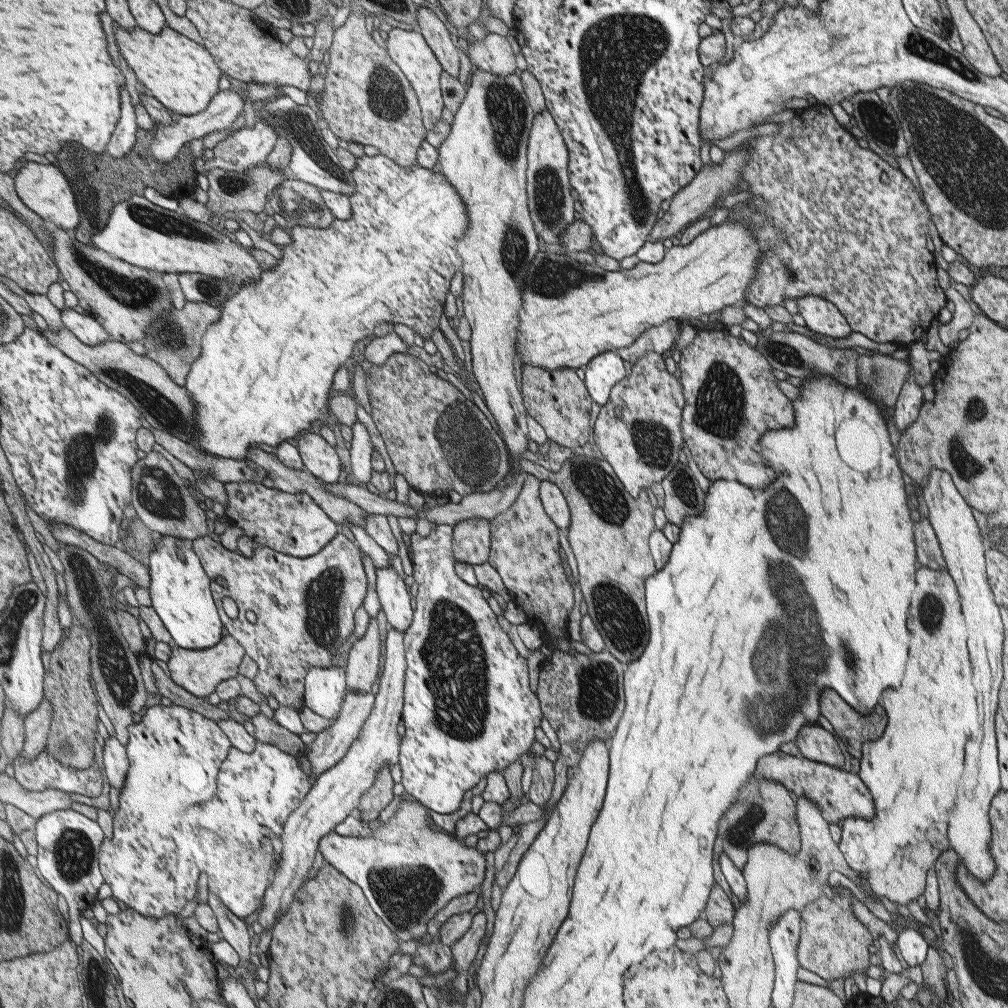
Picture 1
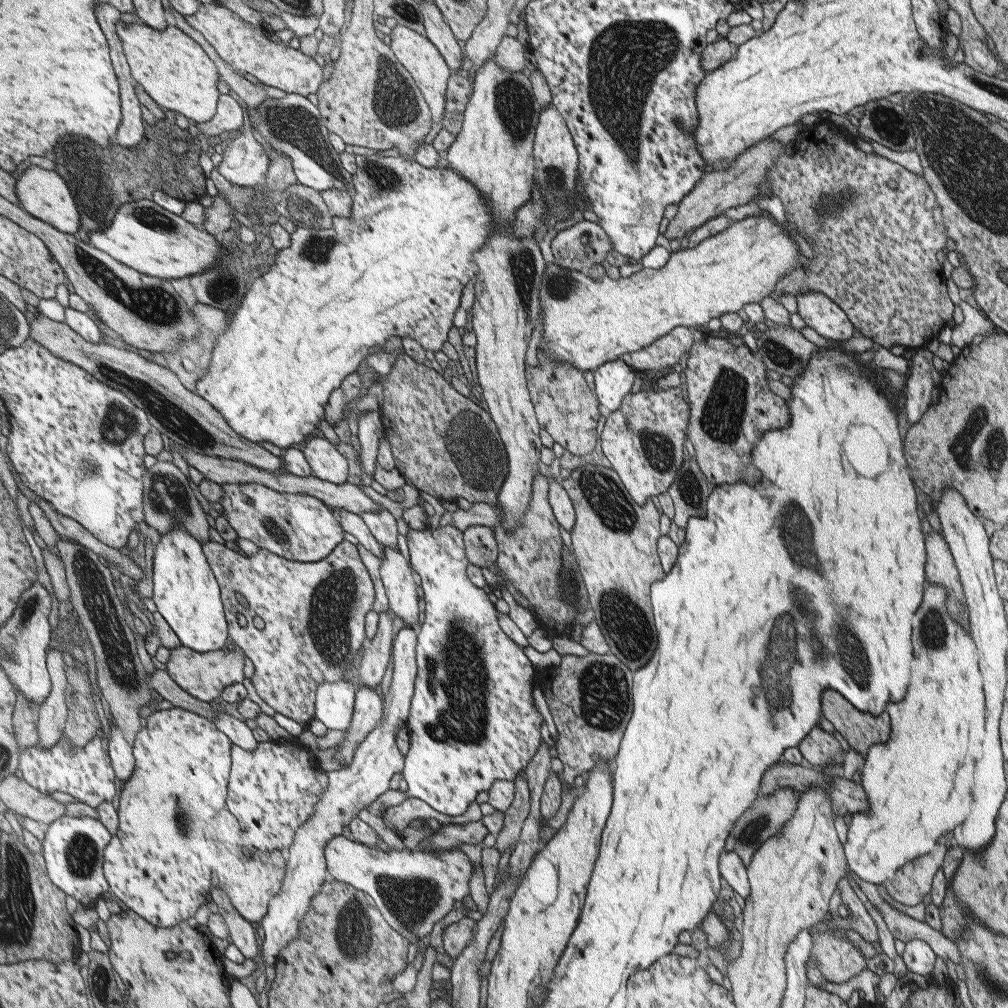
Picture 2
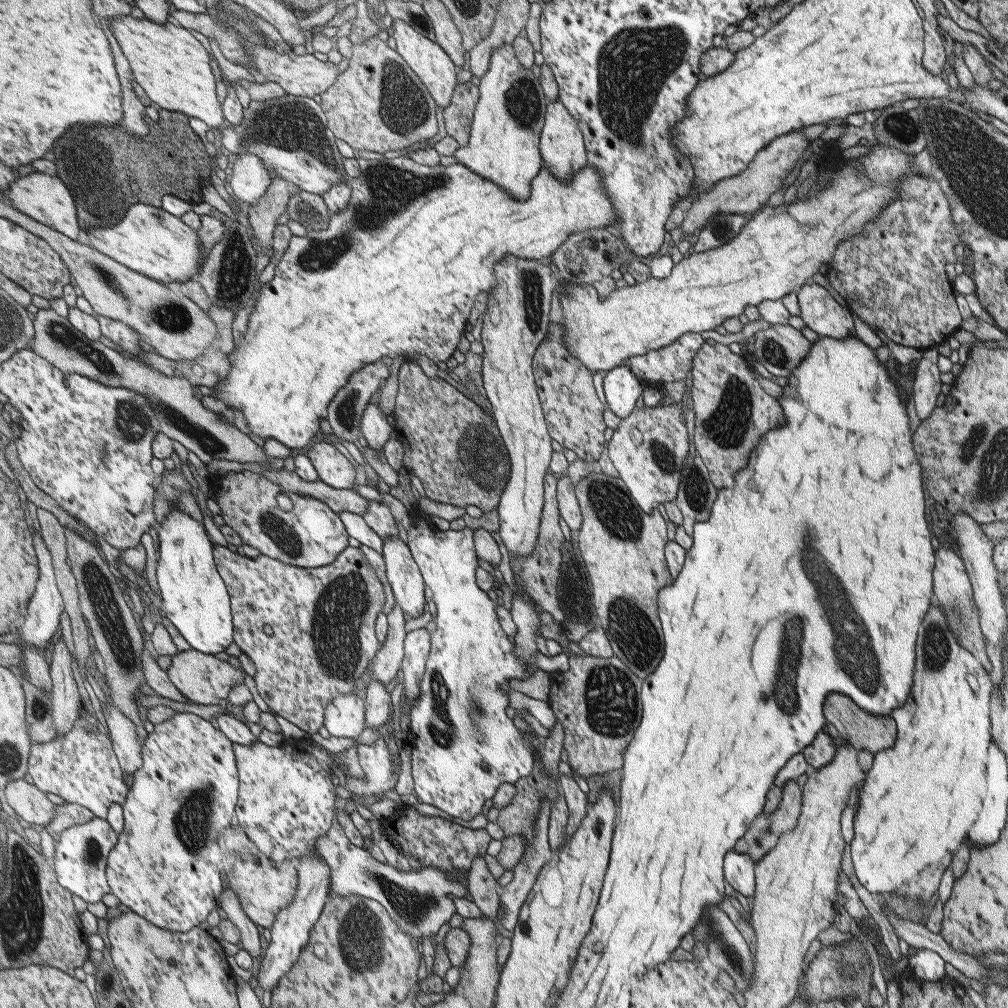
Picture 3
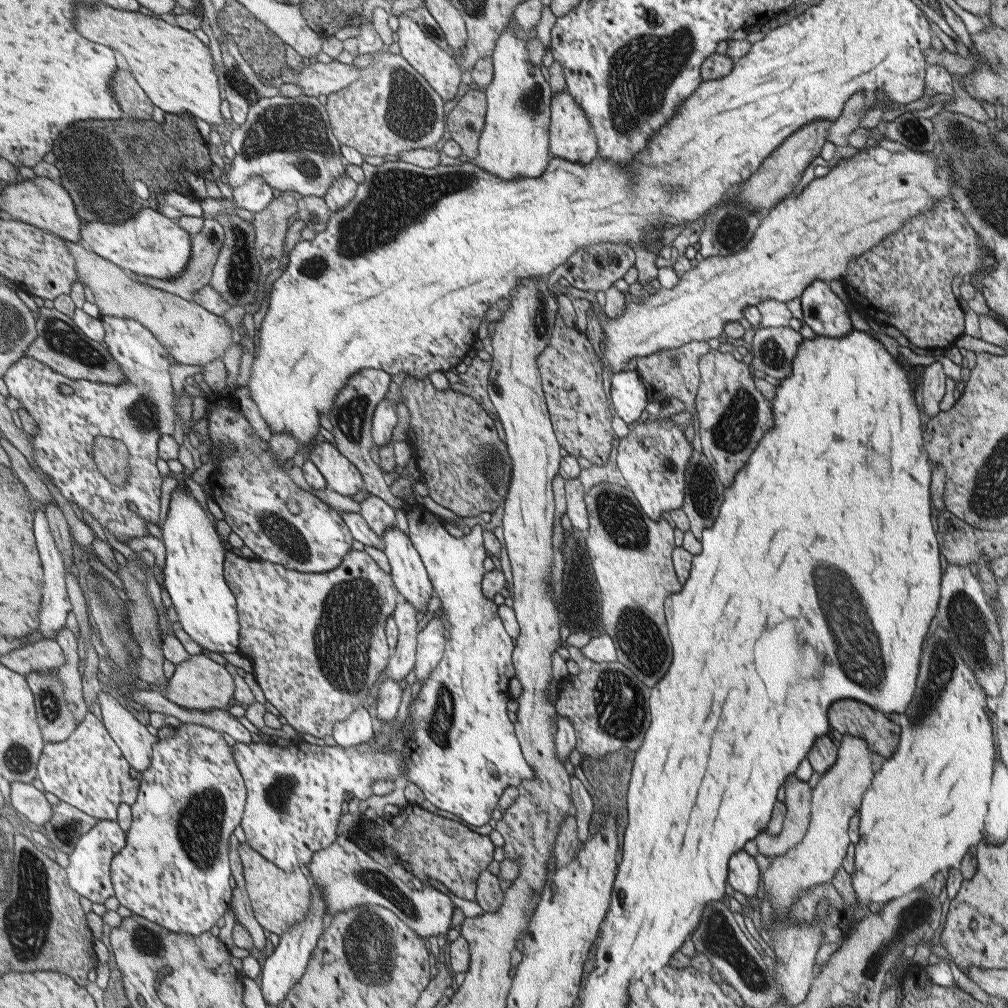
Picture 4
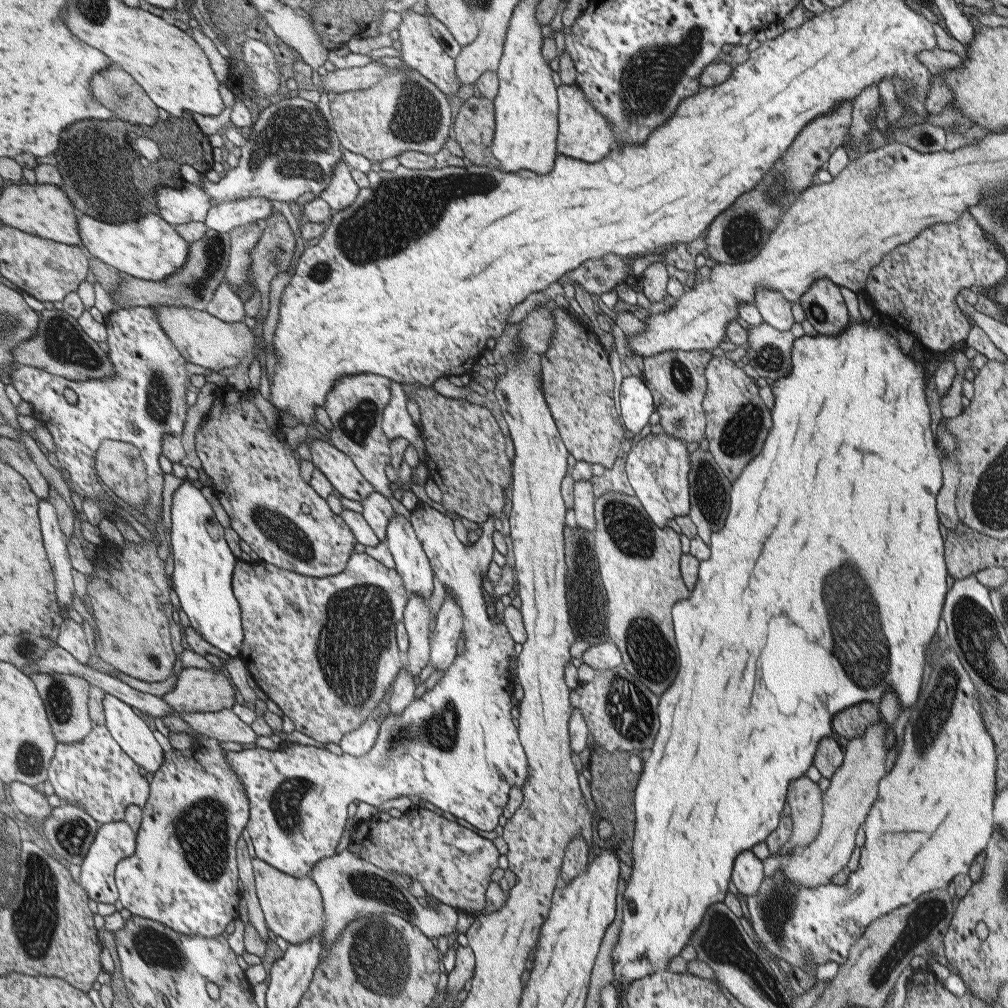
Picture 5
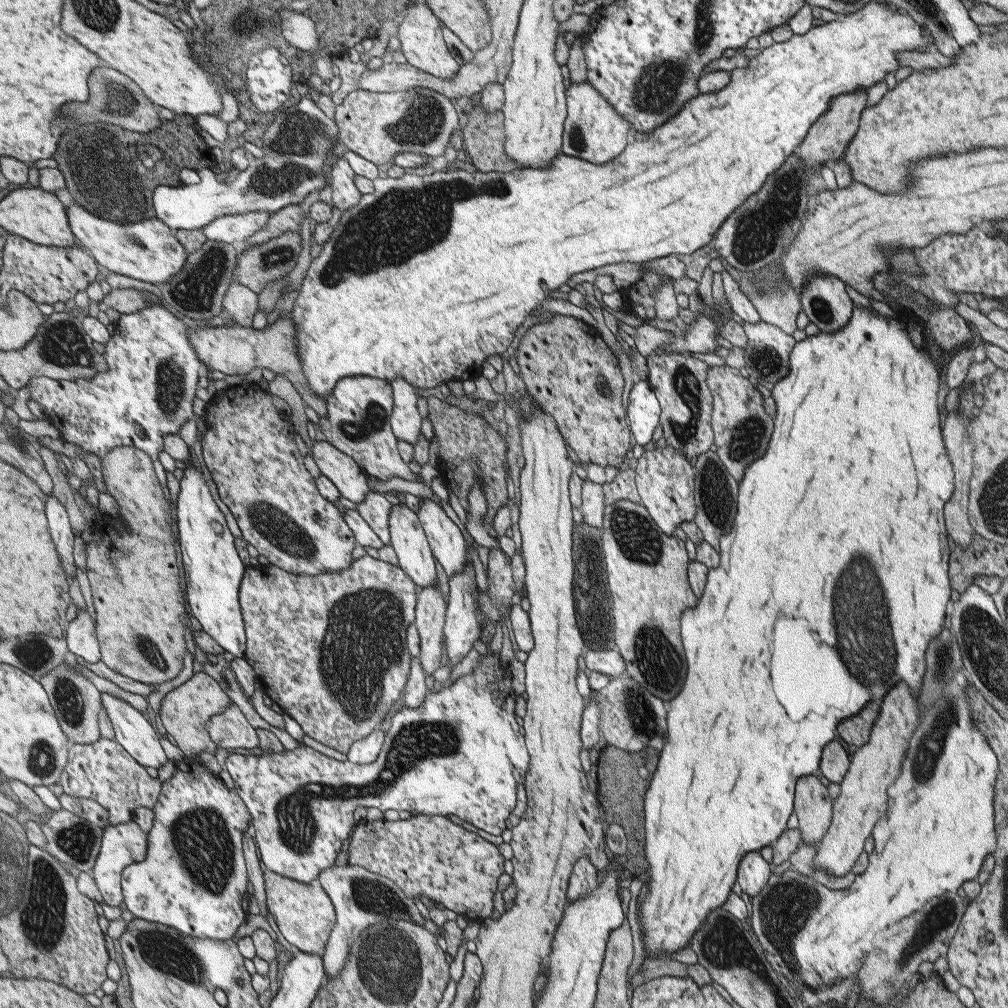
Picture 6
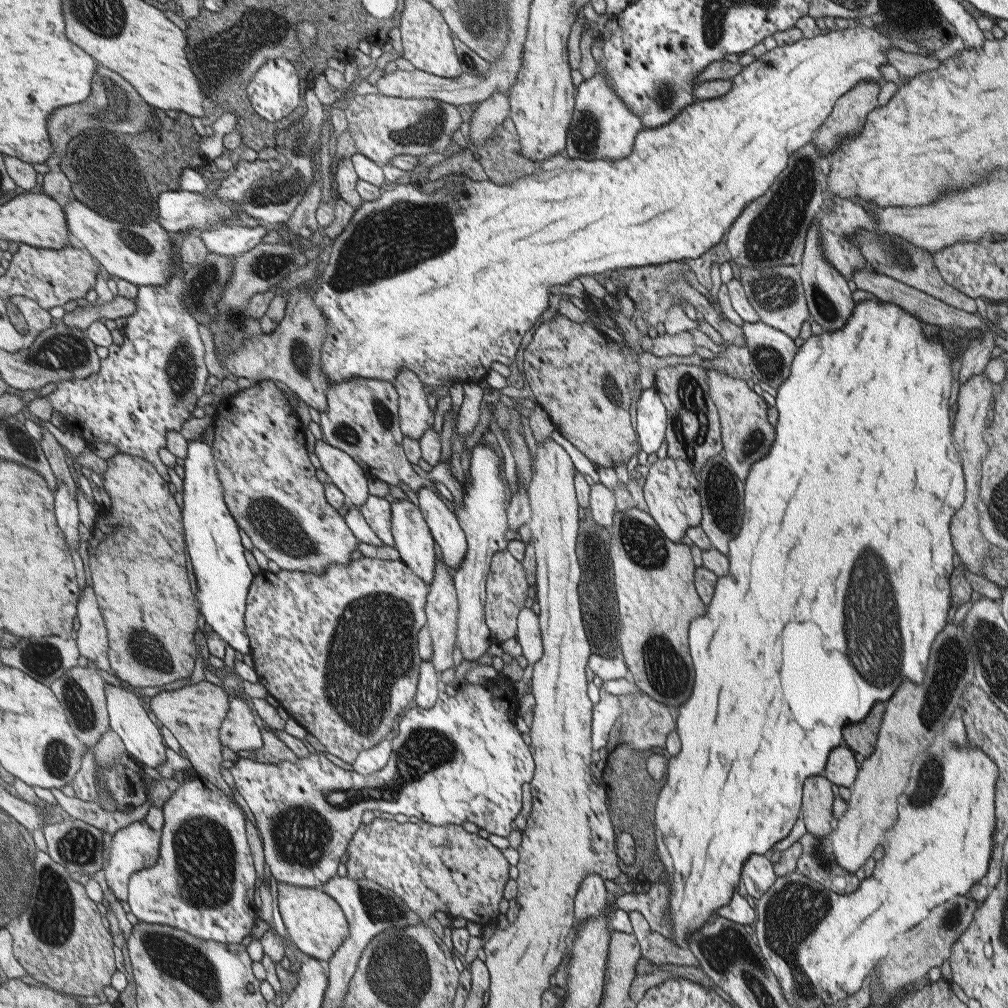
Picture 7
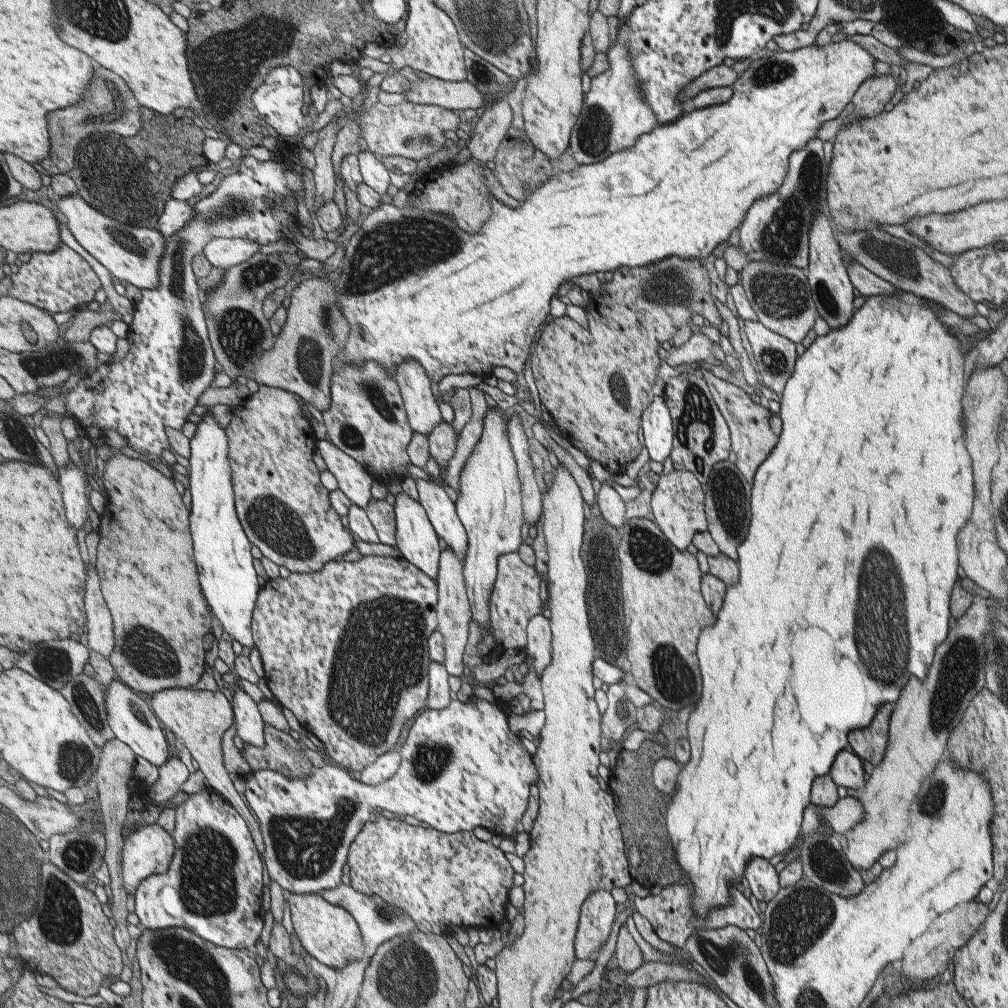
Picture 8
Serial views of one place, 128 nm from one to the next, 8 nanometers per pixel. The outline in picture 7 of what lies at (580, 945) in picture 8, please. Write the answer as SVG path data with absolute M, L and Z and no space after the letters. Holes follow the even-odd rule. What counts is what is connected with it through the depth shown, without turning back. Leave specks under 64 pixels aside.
M590 873L582 879L574 897L574 912L577 923L582 923L588 917L596 917L606 911L611 904L611 895L604 887L602 877Z

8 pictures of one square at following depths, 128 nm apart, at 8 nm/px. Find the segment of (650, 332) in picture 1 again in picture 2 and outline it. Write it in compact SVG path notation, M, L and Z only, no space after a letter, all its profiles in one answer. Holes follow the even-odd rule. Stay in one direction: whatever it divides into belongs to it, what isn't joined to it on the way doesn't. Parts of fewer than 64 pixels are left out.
M685 326L674 327L674 330L666 333L664 336L658 337L648 347L644 347L636 352L629 352L621 355L621 359L630 365L639 374L650 373L653 375L663 375L667 371L673 370L672 366L680 363L680 358L684 352L688 352L690 347L694 345L693 328Z

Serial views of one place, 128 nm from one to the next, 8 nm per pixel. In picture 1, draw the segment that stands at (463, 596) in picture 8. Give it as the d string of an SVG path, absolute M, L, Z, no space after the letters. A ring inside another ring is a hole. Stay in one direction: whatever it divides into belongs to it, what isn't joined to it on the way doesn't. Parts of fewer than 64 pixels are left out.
M376 617L371 618L361 640L348 648L348 688L352 692L370 693L372 684L378 680L381 654L378 625Z

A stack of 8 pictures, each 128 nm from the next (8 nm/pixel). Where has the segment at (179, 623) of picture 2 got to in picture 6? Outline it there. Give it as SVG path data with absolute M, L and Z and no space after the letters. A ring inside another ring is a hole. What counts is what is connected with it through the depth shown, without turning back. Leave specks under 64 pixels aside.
M192 460L187 462L178 500L178 524L190 606L203 631L208 632L228 652L245 658L249 637L241 594L248 567L238 554L236 536L226 522L226 514L216 504L206 476L195 468Z

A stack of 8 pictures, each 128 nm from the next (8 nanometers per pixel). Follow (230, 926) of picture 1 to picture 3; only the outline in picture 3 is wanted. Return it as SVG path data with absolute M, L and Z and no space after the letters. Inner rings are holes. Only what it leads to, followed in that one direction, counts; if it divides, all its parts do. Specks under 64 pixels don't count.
M233 890L222 893L220 905L227 913L228 919L242 930L243 948L248 950L252 956L260 956L265 948L264 943L262 944L263 937L260 934L260 925L256 924L244 910L240 894Z

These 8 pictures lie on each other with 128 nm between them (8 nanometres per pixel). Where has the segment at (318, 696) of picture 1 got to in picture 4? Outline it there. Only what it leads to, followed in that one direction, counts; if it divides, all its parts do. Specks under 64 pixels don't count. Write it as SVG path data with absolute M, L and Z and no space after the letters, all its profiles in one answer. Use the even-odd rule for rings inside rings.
M356 707L354 713L346 720L336 723L334 738L339 745L348 748L374 738L375 717L370 709Z

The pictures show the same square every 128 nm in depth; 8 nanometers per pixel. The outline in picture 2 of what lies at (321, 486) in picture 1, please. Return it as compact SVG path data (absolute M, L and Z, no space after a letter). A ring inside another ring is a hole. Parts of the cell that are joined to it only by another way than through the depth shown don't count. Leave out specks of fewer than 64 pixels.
M39 315L32 322L34 339L46 345L58 357L84 367L98 380L128 394L130 400L148 410L158 432L198 453L242 460L272 472L284 470L284 460L280 456L266 450L261 443L238 434L226 416L212 402L188 388L174 369L150 361L138 352L126 350L122 345L96 344L86 340L67 322L57 322L48 316Z

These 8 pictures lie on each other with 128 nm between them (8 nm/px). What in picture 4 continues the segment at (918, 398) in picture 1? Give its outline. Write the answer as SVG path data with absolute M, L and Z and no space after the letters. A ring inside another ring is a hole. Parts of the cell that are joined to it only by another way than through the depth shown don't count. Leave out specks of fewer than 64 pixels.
M932 362L930 366L924 368L920 394L922 394L922 408L930 417L935 417L941 411L939 404L946 391L946 377L940 362Z

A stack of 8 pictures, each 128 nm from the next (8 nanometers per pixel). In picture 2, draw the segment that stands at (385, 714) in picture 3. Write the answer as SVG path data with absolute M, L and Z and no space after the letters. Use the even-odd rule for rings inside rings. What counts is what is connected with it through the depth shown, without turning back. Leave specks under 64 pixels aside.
M361 686L356 693L357 702L354 703L354 723L348 729L344 741L335 747L338 752L336 758L344 765L351 765L354 761L355 748L364 741L368 733L376 727L382 717L383 700L376 693L375 688Z

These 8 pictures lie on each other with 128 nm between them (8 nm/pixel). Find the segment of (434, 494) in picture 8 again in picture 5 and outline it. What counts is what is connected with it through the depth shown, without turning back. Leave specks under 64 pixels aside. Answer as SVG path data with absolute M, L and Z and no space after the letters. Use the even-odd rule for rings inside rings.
M420 502L411 512L409 522L426 552L434 576L462 608L464 650L456 653L435 687L414 699L402 714L390 713L384 719L379 726L376 743L366 756L358 757L346 752L338 755L325 747L299 743L293 743L286 750L255 747L254 750L230 752L234 769L245 781L246 788L250 788L254 816L248 830L254 836L256 850L262 860L292 876L306 877L320 860L338 852L344 830L353 822L348 810L350 804L366 802L378 807L384 801L400 796L410 798L410 795L416 795L458 817L462 824L470 824L470 828L486 832L502 828L502 820L506 820L504 805L508 803L510 790L514 786L524 786L529 770L528 756L518 734L518 696L514 696L514 660L518 660L518 642L513 640L508 628L498 618L488 614L482 595L483 578L487 577L488 568L494 563L493 537L498 533L498 524L494 521L495 515L492 515L479 524L482 535L479 540L466 540L467 547L456 537L453 520L438 510Z

